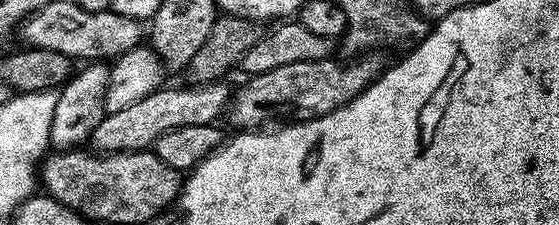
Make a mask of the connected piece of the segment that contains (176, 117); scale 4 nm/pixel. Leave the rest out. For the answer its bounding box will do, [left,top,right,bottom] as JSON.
[92,81,232,153]

